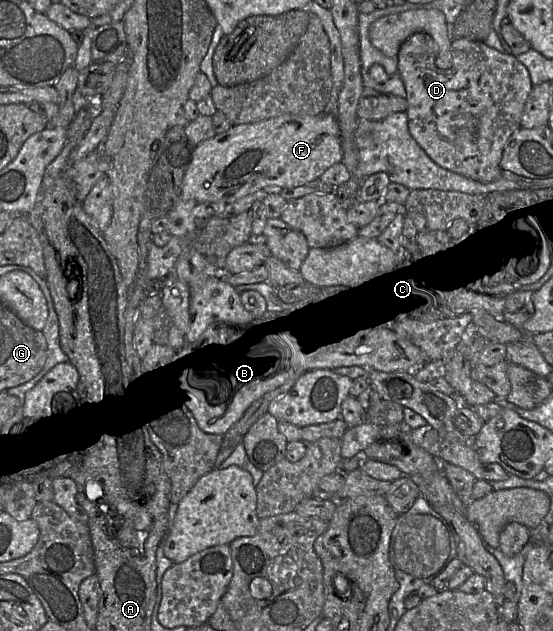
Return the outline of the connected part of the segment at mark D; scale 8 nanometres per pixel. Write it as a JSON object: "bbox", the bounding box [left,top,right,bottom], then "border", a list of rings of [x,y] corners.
{"bbox":[398,33,533,183],"border":[[[414,33],[400,47],[398,58],[398,72],[406,90],[406,100],[408,102],[407,117],[408,129],[411,136],[425,151],[425,153],[440,167],[464,175],[475,181],[489,183],[498,180],[502,175],[501,159],[504,149],[510,137],[521,127],[521,117],[523,115],[526,102],[533,89],[528,69],[510,53],[499,52],[489,47],[484,41],[473,41],[465,38],[455,39],[451,44],[452,66],[449,69],[441,69],[436,65],[436,58],[439,47],[428,33]]]}

